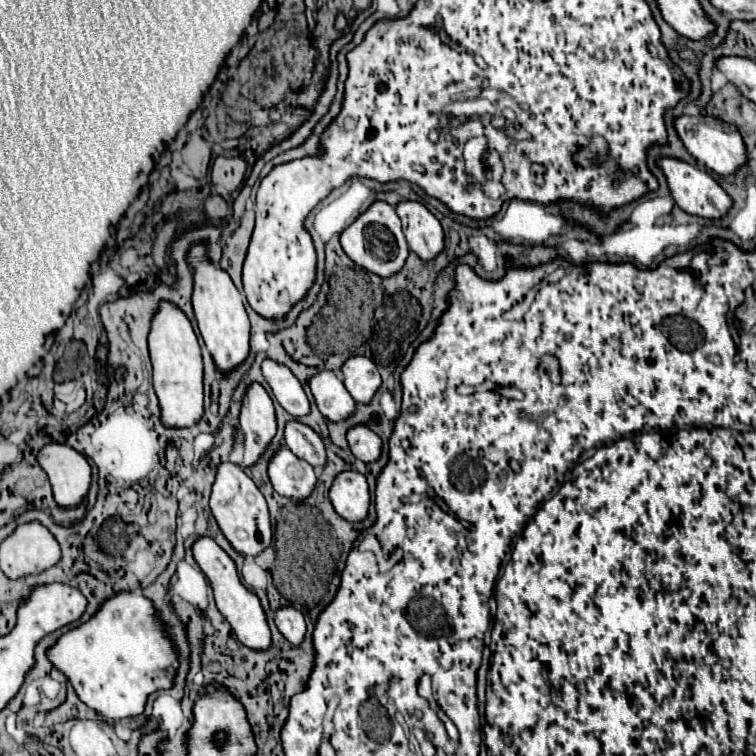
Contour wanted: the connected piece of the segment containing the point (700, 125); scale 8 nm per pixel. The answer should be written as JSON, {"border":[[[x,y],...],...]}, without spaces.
{"border":[[[683,115],[683,117],[675,119],[675,129],[677,129],[681,141],[685,143],[687,151],[699,161],[699,165],[715,171],[717,175],[729,177],[747,165],[747,159],[749,159],[747,149],[745,149],[743,137],[735,125],[729,125],[721,119],[713,119],[713,117],[705,117],[705,115],[703,117]]]}

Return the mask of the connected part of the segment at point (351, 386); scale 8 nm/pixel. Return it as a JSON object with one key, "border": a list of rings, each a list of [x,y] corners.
{"border":[[[351,357],[343,365],[345,373],[345,387],[357,403],[371,403],[373,395],[381,387],[381,375],[375,363],[367,357]]]}

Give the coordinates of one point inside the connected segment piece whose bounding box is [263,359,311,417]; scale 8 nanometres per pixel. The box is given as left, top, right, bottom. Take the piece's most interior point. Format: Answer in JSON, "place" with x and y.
{"place":[288,391]}

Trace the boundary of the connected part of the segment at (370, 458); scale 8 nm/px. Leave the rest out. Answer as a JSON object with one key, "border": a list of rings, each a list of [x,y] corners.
{"border":[[[359,425],[355,429],[351,429],[347,433],[347,441],[351,445],[351,451],[353,455],[363,461],[363,463],[373,463],[381,457],[381,451],[383,451],[383,443],[381,439],[371,431],[367,429],[365,425]]]}

